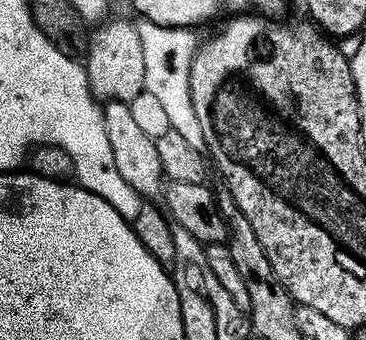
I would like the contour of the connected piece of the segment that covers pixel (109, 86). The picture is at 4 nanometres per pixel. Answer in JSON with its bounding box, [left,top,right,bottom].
[84,18,145,103]

